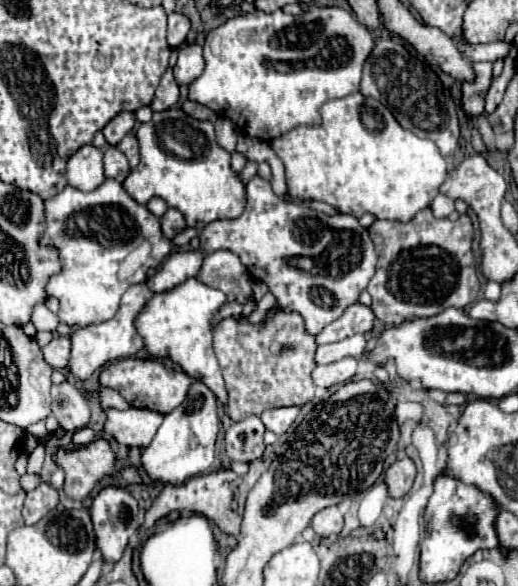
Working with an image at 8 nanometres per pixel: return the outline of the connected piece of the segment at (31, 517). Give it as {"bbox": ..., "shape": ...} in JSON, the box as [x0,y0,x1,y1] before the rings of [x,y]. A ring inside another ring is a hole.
{"bbox":[23,484,59,524],"shape":[[[39,484],[33,492],[27,492],[25,506],[23,506],[23,520],[25,524],[39,522],[49,510],[53,510],[59,502],[59,492],[49,484]]]}

